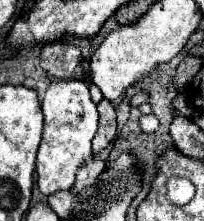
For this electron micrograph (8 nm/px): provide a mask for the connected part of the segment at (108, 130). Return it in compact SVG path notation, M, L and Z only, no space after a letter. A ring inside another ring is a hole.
M101 100L97 104L97 112L99 112L99 130L95 134L93 140L93 154L99 156L117 136L117 128L115 128L115 108L111 106L109 100Z

